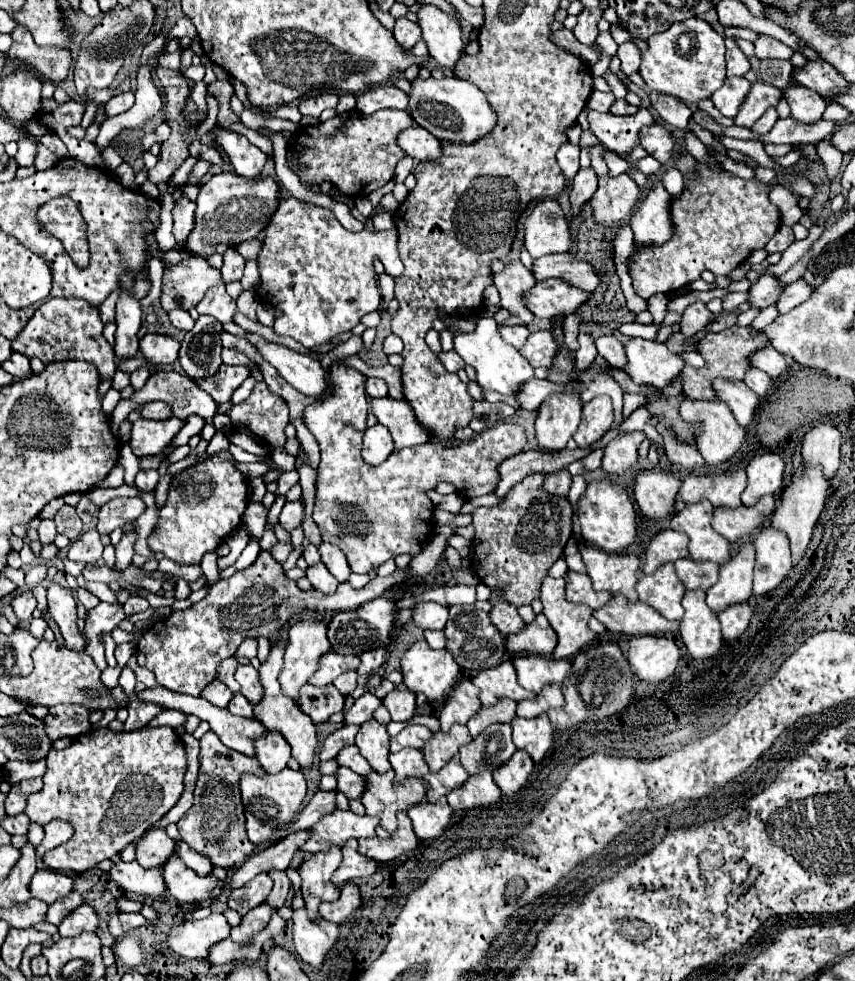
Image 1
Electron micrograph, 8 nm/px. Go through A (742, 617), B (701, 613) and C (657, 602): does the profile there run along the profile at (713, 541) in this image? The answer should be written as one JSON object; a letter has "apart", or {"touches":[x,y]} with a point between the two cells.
{"A":"apart","B":"apart","C":"apart"}

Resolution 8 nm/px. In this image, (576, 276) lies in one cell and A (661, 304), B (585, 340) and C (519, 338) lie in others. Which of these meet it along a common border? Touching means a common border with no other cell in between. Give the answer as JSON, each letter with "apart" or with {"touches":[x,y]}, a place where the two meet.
{"A":"apart","B":"apart","C":"apart"}

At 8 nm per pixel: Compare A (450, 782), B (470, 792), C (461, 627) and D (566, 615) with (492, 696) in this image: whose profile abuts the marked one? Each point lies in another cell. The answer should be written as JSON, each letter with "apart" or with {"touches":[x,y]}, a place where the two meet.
{"A":"apart","B":"apart","C":{"touches":[489,667]},"D":"apart"}

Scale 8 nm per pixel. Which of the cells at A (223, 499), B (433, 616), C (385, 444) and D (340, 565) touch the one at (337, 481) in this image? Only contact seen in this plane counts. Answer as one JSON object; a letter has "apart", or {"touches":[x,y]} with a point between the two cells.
{"A":"apart","B":"apart","C":{"touches":[364,458]},"D":{"touches":[341,552]}}

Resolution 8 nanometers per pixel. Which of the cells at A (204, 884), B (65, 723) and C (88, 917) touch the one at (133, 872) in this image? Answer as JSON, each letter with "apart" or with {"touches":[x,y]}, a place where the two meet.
{"A":{"touches":[164,880]},"B":"apart","C":"apart"}

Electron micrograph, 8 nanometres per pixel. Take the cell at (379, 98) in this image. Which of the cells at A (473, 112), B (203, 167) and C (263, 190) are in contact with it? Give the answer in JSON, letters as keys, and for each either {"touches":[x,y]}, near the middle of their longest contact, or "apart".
{"A":{"touches":[408,102]},"B":"apart","C":"apart"}

